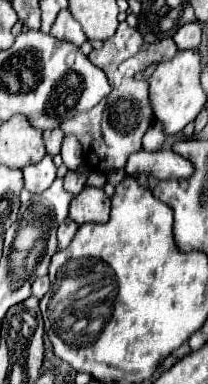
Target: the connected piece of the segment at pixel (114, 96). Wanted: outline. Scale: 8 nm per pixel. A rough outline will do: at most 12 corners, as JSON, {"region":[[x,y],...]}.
{"region":[[121,22],[89,60],[111,84],[61,130],[93,172],[125,168],[151,124],[147,82],[135,74],[177,54]]}

